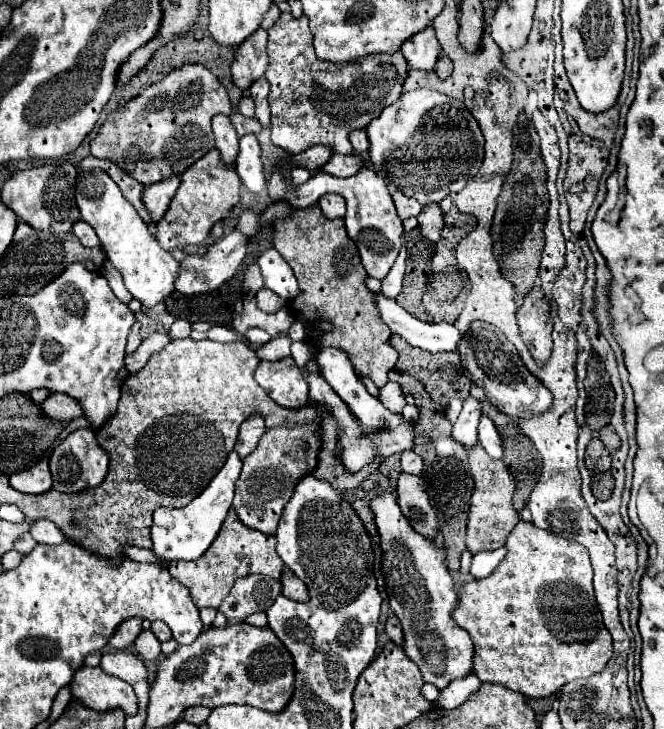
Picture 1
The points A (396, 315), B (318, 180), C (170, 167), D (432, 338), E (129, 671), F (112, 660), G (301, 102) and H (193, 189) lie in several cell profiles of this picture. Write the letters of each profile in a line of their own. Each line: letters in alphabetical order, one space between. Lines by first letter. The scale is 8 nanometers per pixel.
A D
B
C
E F
G
H

